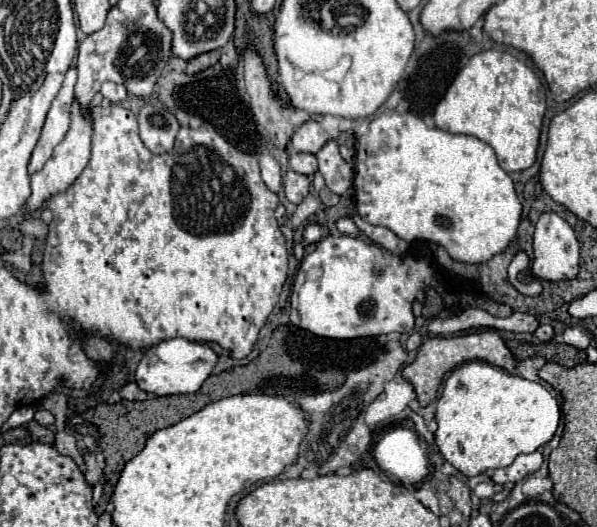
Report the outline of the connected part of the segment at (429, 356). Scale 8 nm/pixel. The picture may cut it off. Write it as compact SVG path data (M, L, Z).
M482 331L482 333L470 333L470 335L452 335L452 337L432 337L432 339L428 339L426 343L422 343L418 347L414 363L410 363L402 369L402 377L414 385L420 405L426 407L430 401L436 399L438 387L440 387L440 383L442 383L442 379L446 377L448 371L452 371L460 363L476 361L476 359L498 365L506 371L510 371L516 365L514 357L512 357L510 349L506 347L506 343L502 341L502 337L496 331Z

